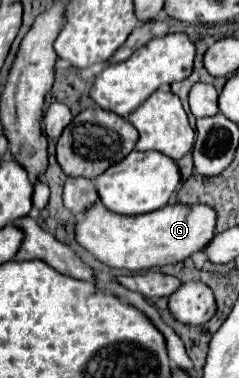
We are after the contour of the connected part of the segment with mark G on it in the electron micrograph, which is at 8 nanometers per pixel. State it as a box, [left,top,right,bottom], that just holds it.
[76,202,218,272]

